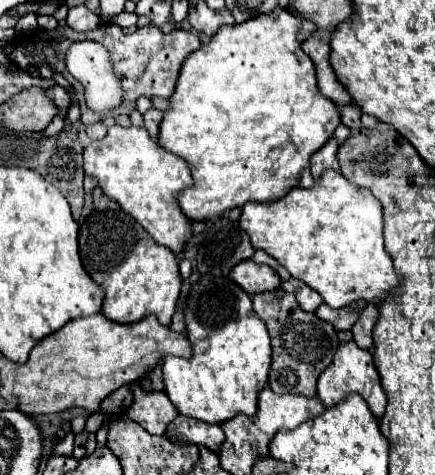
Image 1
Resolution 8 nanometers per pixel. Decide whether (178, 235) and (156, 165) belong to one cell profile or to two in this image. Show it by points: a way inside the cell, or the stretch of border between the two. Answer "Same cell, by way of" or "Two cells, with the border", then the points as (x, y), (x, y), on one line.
Same cell, by way of (170, 200)

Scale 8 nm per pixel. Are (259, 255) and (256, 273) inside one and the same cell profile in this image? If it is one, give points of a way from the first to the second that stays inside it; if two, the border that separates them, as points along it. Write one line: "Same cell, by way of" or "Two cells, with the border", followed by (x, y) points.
Two cells, with the border (251, 259), (256, 264), (271, 266), (279, 274), (282, 281)

